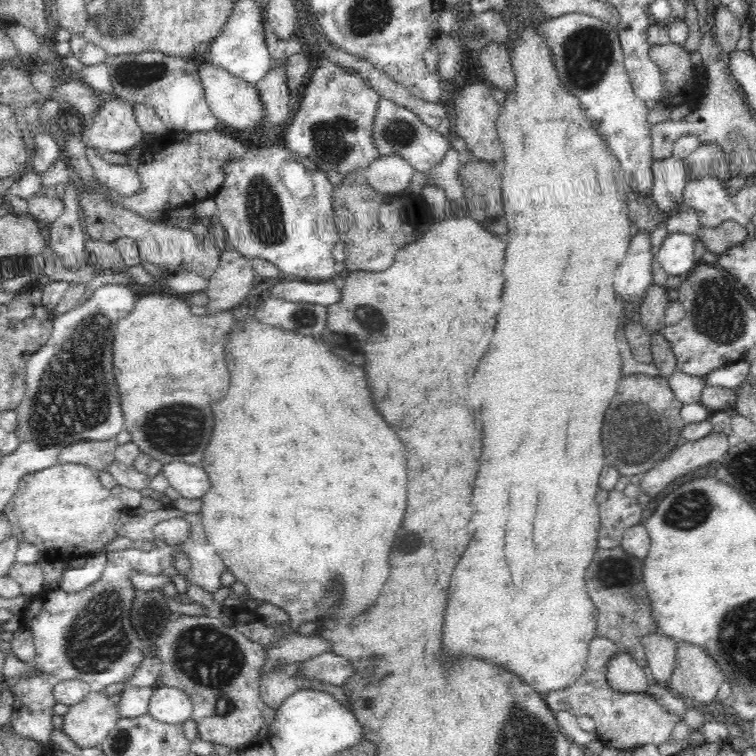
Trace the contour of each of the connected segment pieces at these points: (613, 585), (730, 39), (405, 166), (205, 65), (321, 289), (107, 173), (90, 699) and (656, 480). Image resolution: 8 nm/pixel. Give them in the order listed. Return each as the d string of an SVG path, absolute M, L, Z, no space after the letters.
M620 546L618 548L610 548L610 549L597 549L596 552L594 552L594 556L591 558L590 564L587 565L588 568L588 574L586 574L586 588L588 591L588 594L590 595L590 599L594 601L595 610L598 611L598 621L597 621L597 628L595 629L596 636L601 638L606 638L607 640L610 640L616 647L618 647L619 652L625 652L627 654L630 654L632 658L634 658L635 663L638 663L641 667L646 667L647 664L647 657L645 654L645 649L642 645L642 638L644 635L652 634L652 633L659 633L659 628L656 627L655 621L652 618L652 612L650 611L649 606L649 600L646 600L647 596L645 594L645 590L643 590L643 584L641 584L641 578L640 582L638 582L638 572L642 572L642 560L638 560L638 558L634 558L632 555L626 554L626 551L623 550L623 548Z
M720 4L711 17L712 29L714 36L720 48L725 53L731 54L736 51L736 44L740 40L740 30L743 24L728 7Z
M398 155L379 157L366 169L368 183L378 193L402 193L414 174L412 166Z
M195 58L198 76L205 90L208 106L212 114L219 120L221 126L232 126L236 130L246 130L264 122L265 105L261 103L257 87L245 80L230 74L227 70L212 64L205 58Z
M340 278L328 281L278 282L266 296L283 298L290 302L330 306L341 299Z
M89 150L86 156L95 171L95 180L103 186L103 190L114 192L122 199L128 199L138 192L140 179L136 169L129 165L108 164L94 150Z
M91 691L78 704L69 706L62 730L80 748L99 748L120 718L117 698L110 692Z
M712 431L704 438L674 448L664 460L648 469L639 481L640 490L652 498L670 482L710 462L722 462L730 444L728 435Z

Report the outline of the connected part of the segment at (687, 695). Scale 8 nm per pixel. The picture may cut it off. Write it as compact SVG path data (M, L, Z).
M677 644L674 672L670 678L672 692L708 711L717 702L717 693L723 683L722 670L703 648Z

